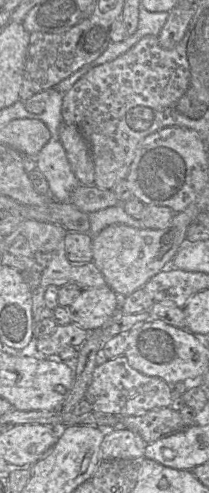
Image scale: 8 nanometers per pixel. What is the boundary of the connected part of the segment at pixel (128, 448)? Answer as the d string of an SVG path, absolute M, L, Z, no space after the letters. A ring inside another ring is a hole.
M129 429L107 430L101 444L101 458L141 459L147 445L138 433Z

